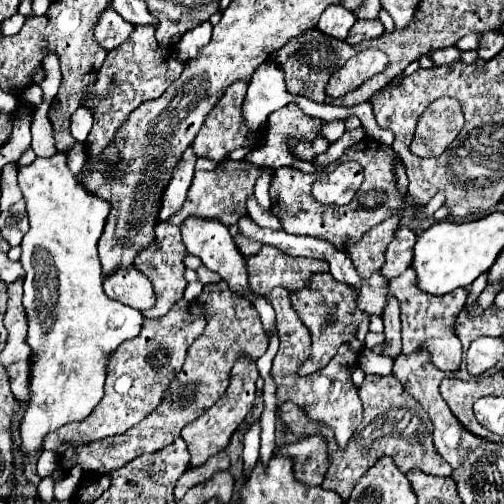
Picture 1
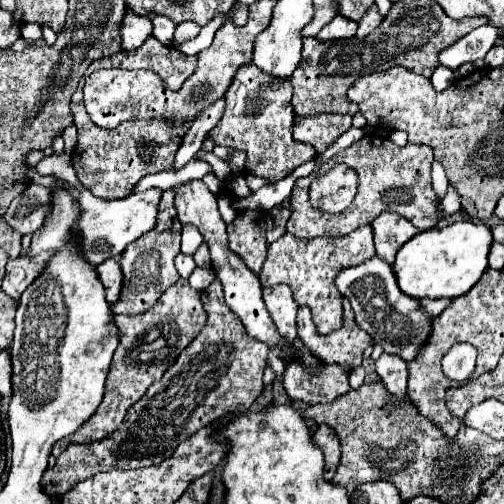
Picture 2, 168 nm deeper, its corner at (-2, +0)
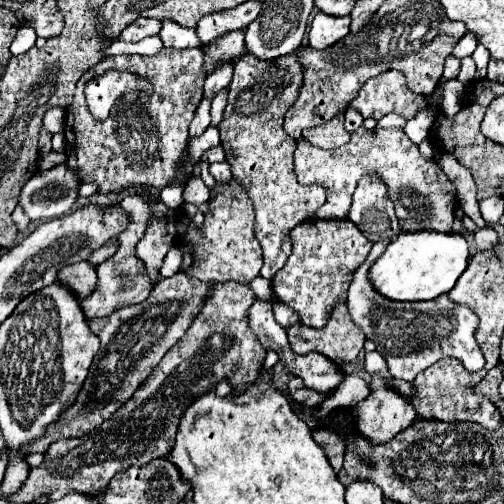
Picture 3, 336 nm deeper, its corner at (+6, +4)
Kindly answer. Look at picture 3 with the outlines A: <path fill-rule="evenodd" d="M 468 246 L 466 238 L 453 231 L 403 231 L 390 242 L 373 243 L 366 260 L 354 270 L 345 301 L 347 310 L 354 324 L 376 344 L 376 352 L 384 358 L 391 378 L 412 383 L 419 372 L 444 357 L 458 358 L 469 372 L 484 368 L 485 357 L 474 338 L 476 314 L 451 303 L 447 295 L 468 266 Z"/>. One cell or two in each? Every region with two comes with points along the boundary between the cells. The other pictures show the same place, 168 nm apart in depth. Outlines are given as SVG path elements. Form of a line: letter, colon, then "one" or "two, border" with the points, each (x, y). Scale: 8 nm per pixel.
A: two, border (389, 242), (368, 272), (371, 283), (383, 295), (399, 301), (446, 295)

